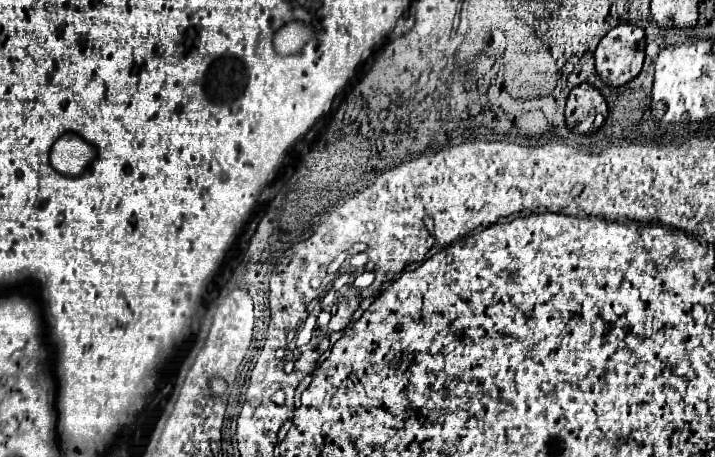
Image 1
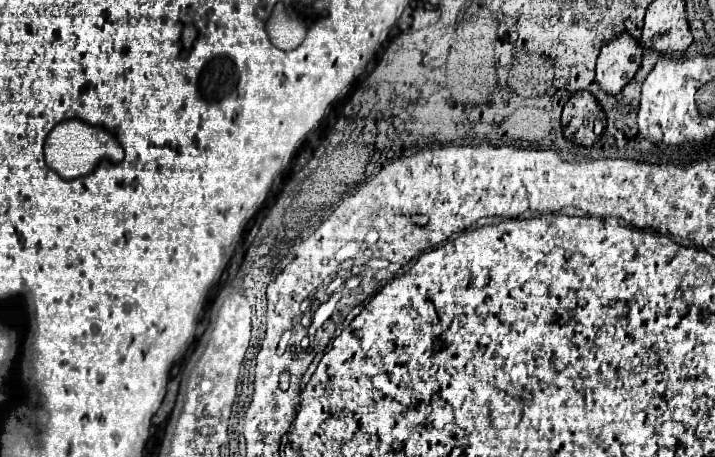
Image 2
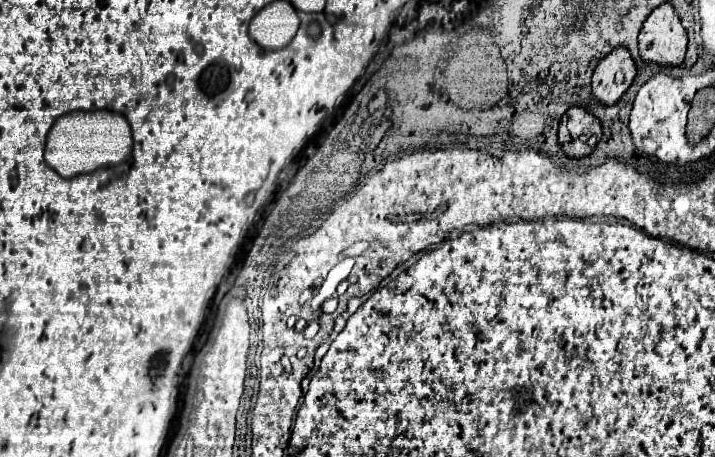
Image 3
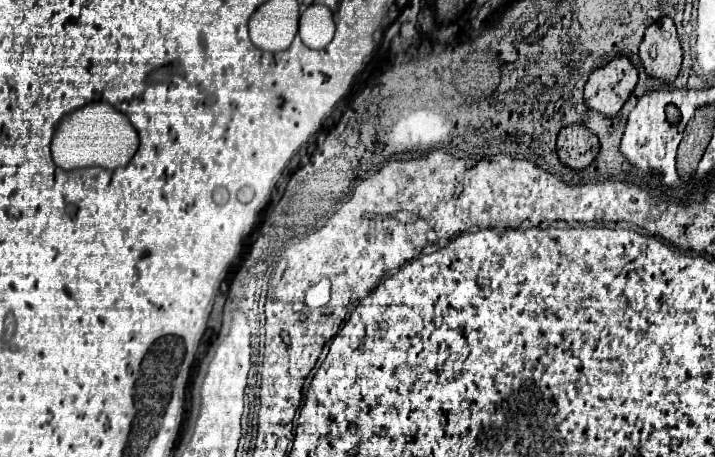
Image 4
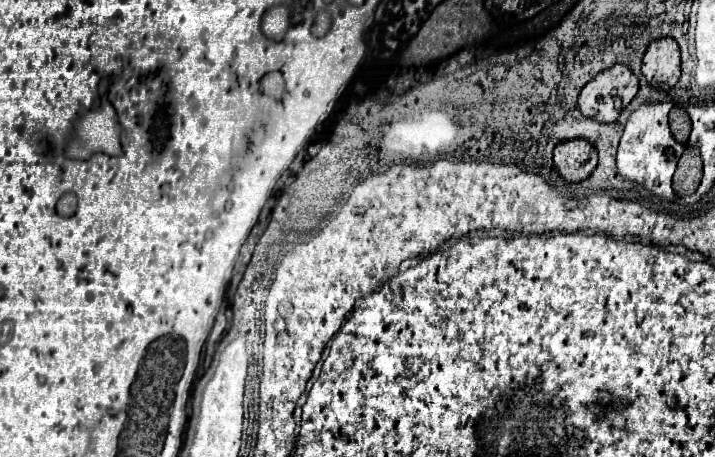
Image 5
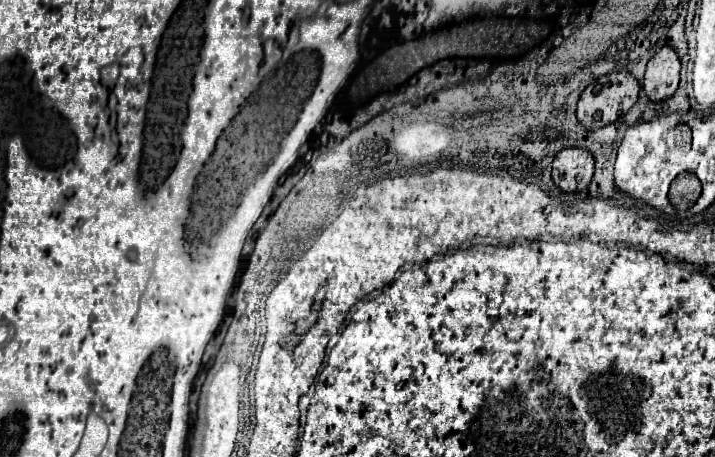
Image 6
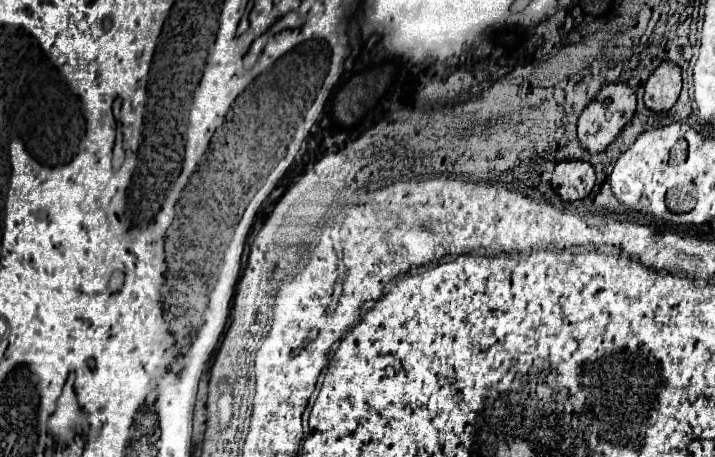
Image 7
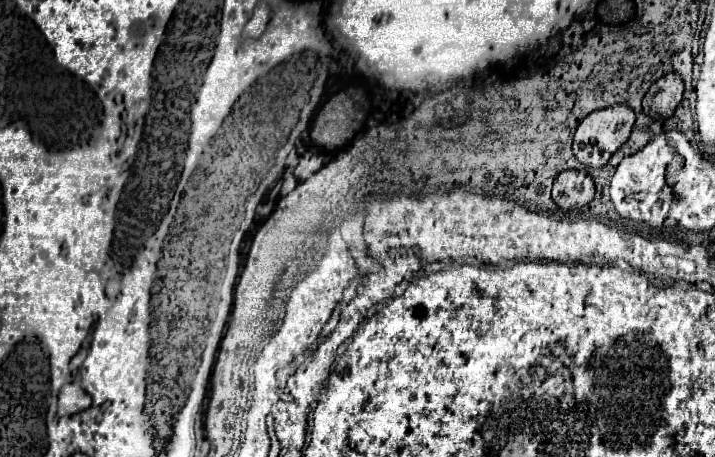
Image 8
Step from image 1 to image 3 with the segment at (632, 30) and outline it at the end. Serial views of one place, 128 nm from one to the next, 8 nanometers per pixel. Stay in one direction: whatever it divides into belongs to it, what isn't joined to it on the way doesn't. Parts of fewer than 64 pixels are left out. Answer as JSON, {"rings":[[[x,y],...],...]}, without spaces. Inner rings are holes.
{"rings":[[[614,48],[594,70],[592,94],[604,106],[614,106],[630,88],[636,76],[636,66],[626,48]]]}

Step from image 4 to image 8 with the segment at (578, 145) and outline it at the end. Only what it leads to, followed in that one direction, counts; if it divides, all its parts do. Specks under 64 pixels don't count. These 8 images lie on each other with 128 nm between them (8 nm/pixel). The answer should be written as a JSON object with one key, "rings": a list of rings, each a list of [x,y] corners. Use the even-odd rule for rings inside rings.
{"rings":[[[566,170],[558,174],[552,188],[552,200],[562,208],[580,208],[586,206],[594,198],[594,180],[588,172]]]}

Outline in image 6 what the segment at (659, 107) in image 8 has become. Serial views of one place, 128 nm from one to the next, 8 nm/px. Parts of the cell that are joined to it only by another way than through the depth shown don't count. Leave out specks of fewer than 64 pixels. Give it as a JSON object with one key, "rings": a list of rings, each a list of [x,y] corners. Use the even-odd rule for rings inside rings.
{"rings":[[[662,48],[658,50],[646,68],[646,78],[644,78],[644,92],[652,102],[662,102],[668,100],[680,80],[680,60],[672,48]]]}

